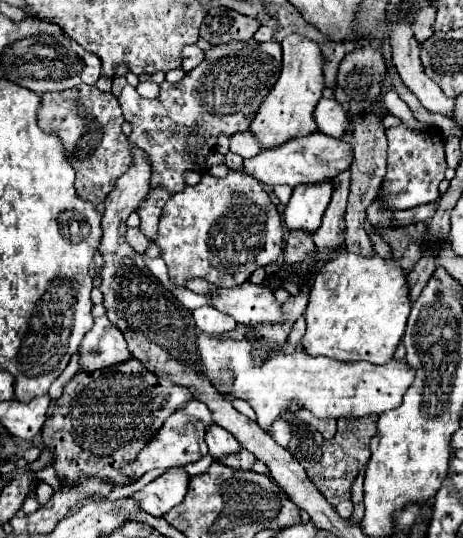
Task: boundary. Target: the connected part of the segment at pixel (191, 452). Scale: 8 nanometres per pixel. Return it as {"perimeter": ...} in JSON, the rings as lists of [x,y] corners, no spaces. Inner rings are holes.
{"perimeter":[[[193,399],[191,403],[187,403],[183,409],[179,409],[179,413],[173,413],[163,429],[159,429],[159,433],[155,435],[155,441],[151,441],[151,445],[147,445],[147,449],[143,449],[143,453],[139,453],[139,457],[135,459],[135,463],[131,463],[131,469],[127,469],[127,473],[131,473],[131,479],[137,481],[141,475],[145,475],[151,469],[167,469],[167,467],[175,467],[175,465],[187,465],[193,461],[199,461],[203,457],[203,437],[205,431],[213,425],[213,417],[211,411],[207,409],[205,403]]]}

